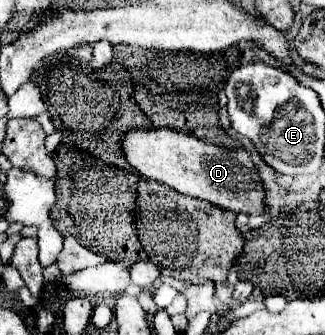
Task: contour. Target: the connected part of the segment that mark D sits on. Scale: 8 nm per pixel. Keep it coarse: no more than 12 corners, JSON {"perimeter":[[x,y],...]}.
{"perimeter":[[171,128],[121,144],[145,178],[233,210],[265,212],[251,154]]}

